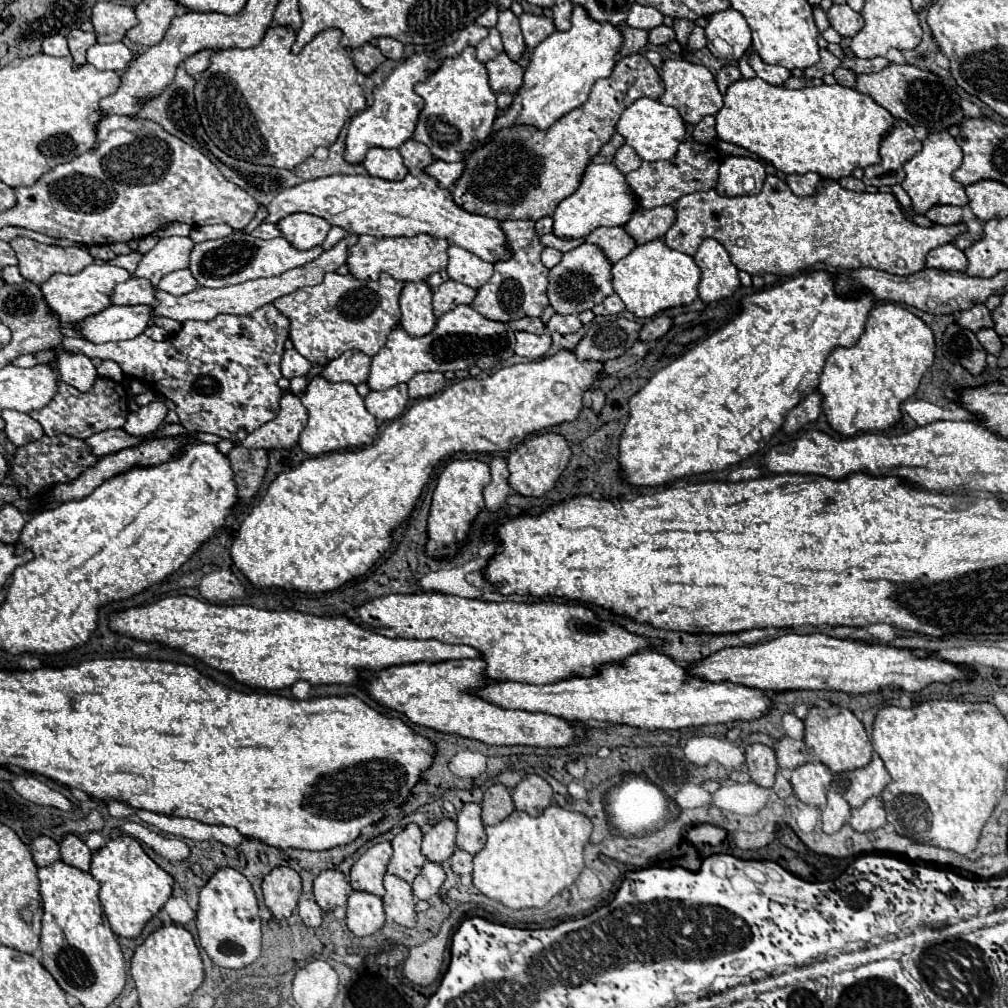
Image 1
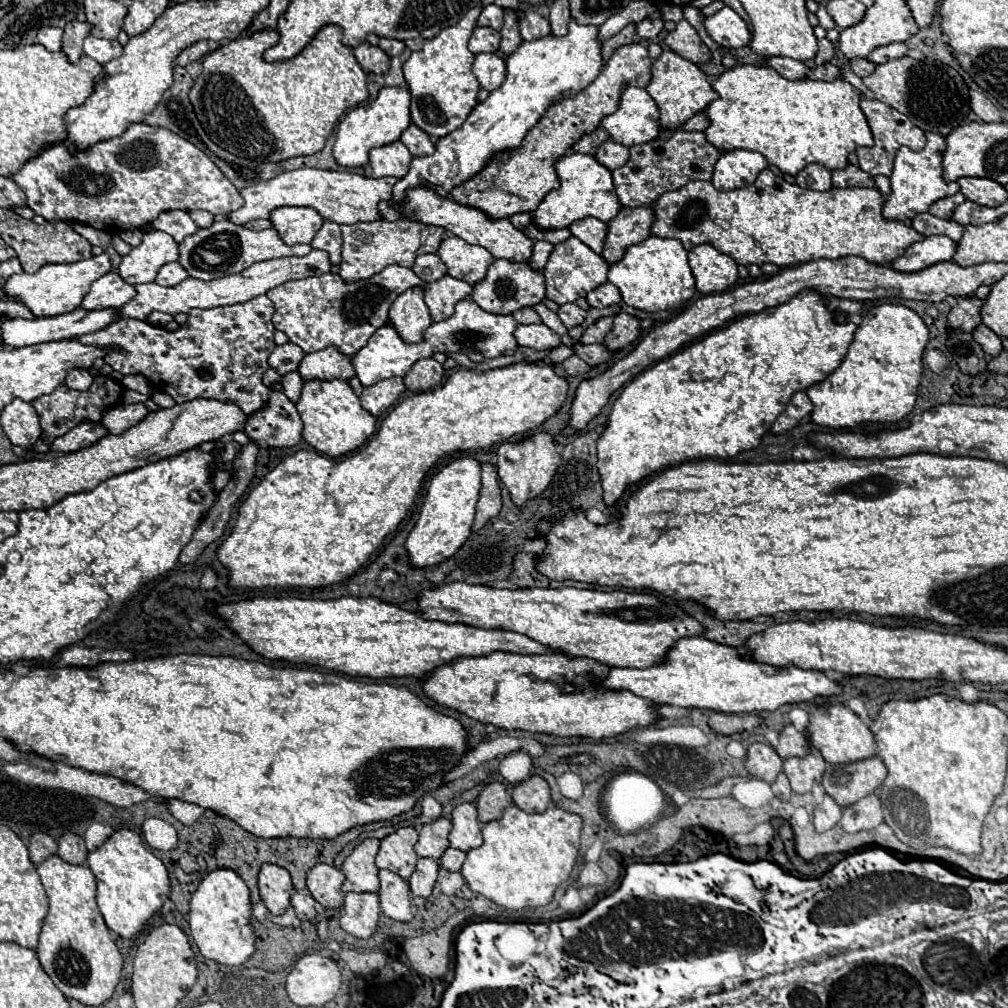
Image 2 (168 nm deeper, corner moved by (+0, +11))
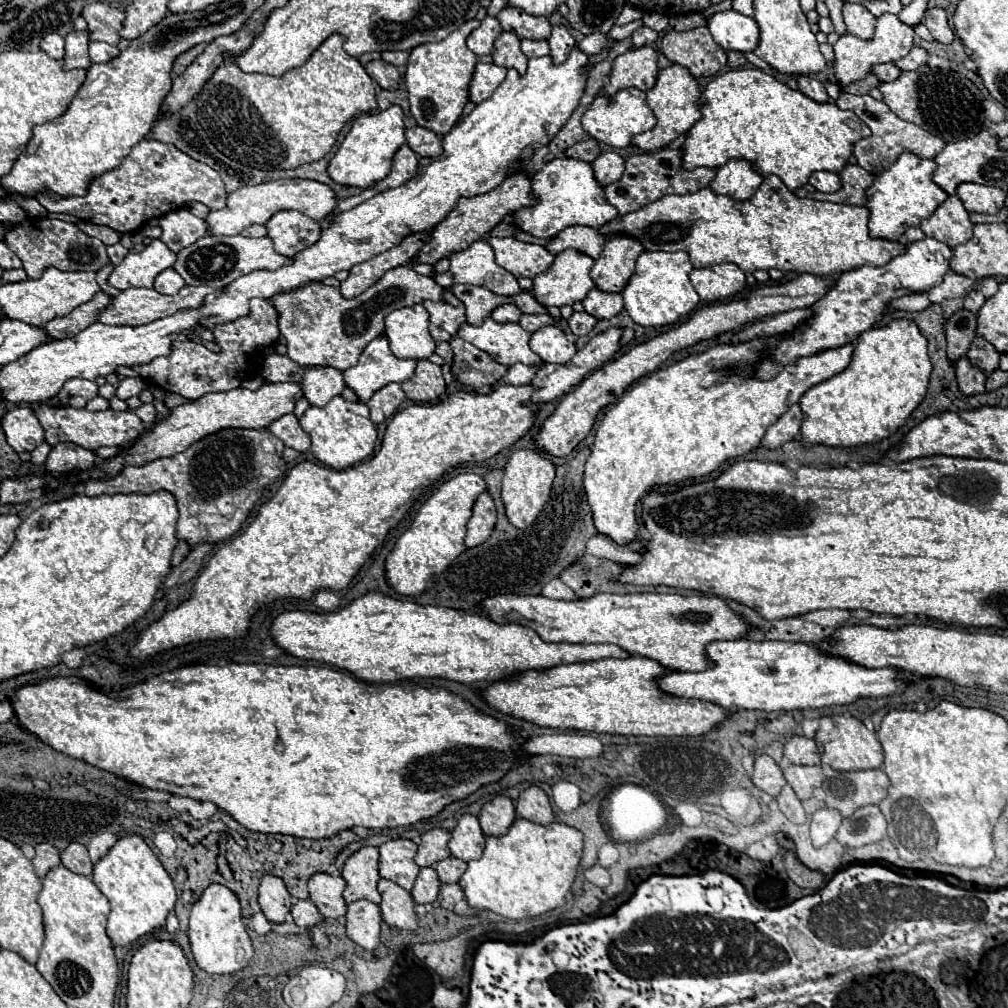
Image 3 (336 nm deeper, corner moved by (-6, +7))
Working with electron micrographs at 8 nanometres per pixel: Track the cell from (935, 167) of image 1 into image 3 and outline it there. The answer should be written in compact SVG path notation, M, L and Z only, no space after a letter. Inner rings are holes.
M903 152L887 172L875 178L873 186L867 190L869 196L867 208L871 212L869 216L871 236L901 240L909 226L919 226L921 220L929 218L937 210L937 206L949 198L949 194L933 182L933 172L935 172L935 160Z

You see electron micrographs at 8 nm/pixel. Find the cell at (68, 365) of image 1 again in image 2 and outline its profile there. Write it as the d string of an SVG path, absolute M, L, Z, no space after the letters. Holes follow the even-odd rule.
M69 370L65 378L65 386L71 390L87 390L91 386L93 378L87 370Z

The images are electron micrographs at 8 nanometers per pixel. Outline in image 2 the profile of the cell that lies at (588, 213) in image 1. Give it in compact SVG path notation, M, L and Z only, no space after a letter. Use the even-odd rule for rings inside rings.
M569 152L555 162L555 172L557 172L561 186L557 190L551 190L541 200L539 208L531 214L533 224L537 228L543 228L543 230L565 228L565 226L573 224L575 220L581 220L587 216L593 216L601 222L609 222L621 210L621 204L617 202L617 194L613 194L611 172L605 170L605 166L601 166L593 156Z

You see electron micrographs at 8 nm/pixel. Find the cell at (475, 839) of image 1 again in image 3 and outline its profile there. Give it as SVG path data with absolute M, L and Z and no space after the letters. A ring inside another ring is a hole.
M463 814L451 834L453 834L453 838L449 842L451 856L461 858L465 862L481 858L481 854L485 850L485 836L483 836L477 816Z

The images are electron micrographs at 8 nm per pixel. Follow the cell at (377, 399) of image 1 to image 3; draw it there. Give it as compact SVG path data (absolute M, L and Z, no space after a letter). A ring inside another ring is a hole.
M387 384L387 386L383 386L381 390L377 390L377 392L369 398L369 402L367 402L367 406L369 406L369 410L371 410L371 420L373 420L373 424L379 424L379 422L391 418L391 416L397 412L397 408L401 406L401 402L403 402L405 398L407 398L407 396L405 396L405 392L401 390L401 384Z

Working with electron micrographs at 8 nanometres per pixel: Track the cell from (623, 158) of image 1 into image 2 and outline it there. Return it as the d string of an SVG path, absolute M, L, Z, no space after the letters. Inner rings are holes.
M607 140L599 146L597 154L595 154L597 162L603 164L607 170L615 170L619 166L623 166L629 160L629 150L613 140Z

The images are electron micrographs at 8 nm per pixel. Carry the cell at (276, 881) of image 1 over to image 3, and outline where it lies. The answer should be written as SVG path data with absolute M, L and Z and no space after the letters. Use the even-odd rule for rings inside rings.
M263 876L259 886L259 906L269 922L285 922L291 912L291 894L285 888L283 878L279 876Z

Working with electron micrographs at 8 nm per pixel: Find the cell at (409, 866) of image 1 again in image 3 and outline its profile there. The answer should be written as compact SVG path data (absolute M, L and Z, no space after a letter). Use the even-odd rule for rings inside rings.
M395 838L381 844L379 852L379 876L397 882L405 890L411 890L419 874L419 866L413 860L417 844L407 838Z

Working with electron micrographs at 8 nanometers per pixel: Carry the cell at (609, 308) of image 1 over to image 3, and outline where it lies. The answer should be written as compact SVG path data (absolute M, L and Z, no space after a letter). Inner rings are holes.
M593 288L583 300L583 306L585 306L585 312L595 316L597 320L613 318L623 310L623 298L619 292L603 292L599 288Z

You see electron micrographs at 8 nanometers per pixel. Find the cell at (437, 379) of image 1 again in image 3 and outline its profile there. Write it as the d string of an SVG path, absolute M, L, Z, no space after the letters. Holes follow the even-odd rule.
M419 360L415 376L401 384L409 400L415 402L435 402L445 394L445 380L441 366L431 364L429 360Z

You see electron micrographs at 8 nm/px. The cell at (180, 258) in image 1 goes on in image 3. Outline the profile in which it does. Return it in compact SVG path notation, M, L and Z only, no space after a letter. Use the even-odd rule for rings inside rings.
M153 240L145 250L127 254L119 266L109 276L109 284L127 290L127 288L153 288L153 282L159 272L171 268L175 264L177 254L163 244L161 240Z

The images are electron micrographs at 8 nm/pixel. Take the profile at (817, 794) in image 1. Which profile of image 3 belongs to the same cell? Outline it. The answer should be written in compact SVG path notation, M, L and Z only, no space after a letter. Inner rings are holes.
M789 766L783 770L787 784L795 790L795 794L805 800L811 798L817 788L821 788L825 776L821 766Z

